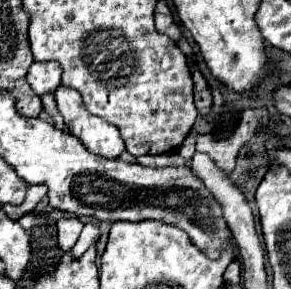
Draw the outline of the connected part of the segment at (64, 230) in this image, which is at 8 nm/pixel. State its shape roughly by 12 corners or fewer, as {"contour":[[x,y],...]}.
{"contour":[[79,218],[57,222],[63,252],[75,246],[83,222]]}

